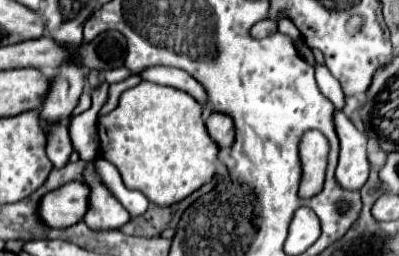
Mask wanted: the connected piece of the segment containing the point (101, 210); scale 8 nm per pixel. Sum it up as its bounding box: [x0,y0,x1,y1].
[81,163,129,229]

